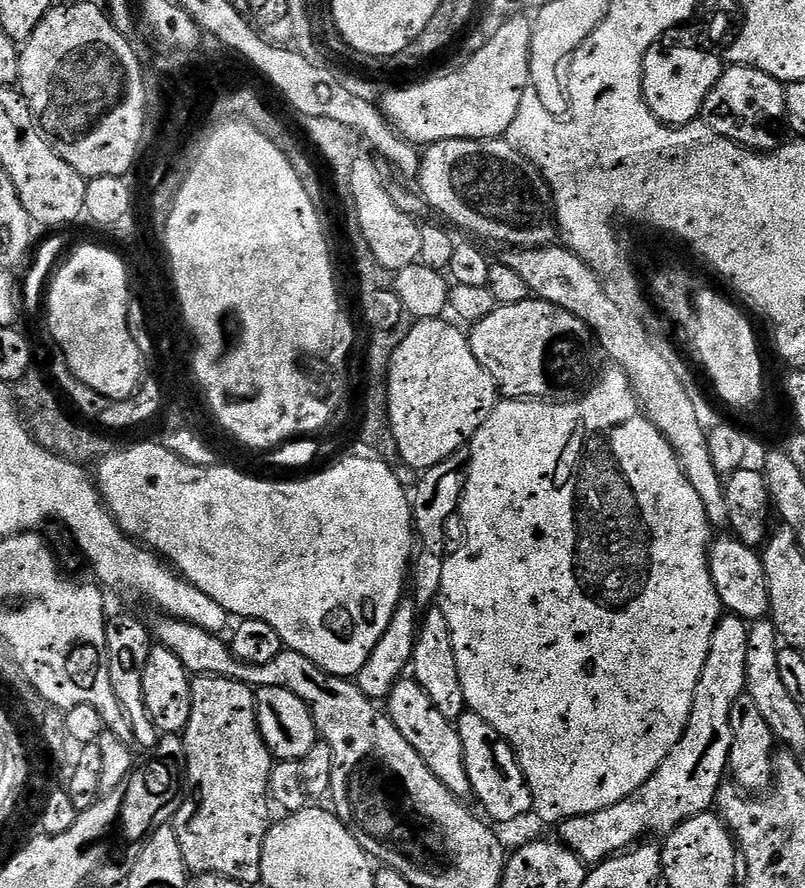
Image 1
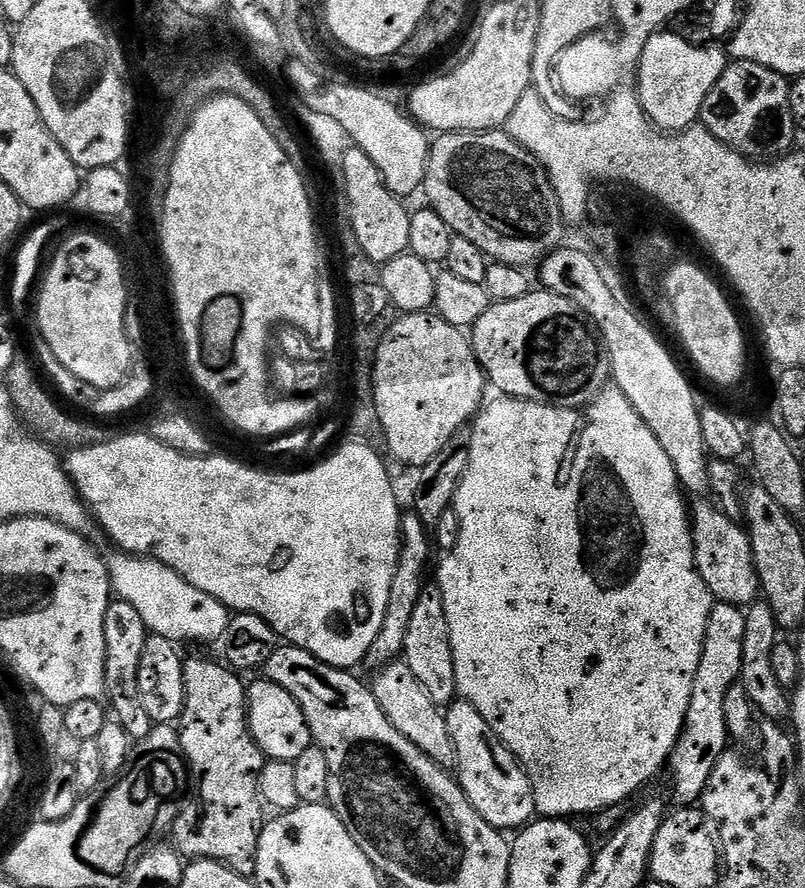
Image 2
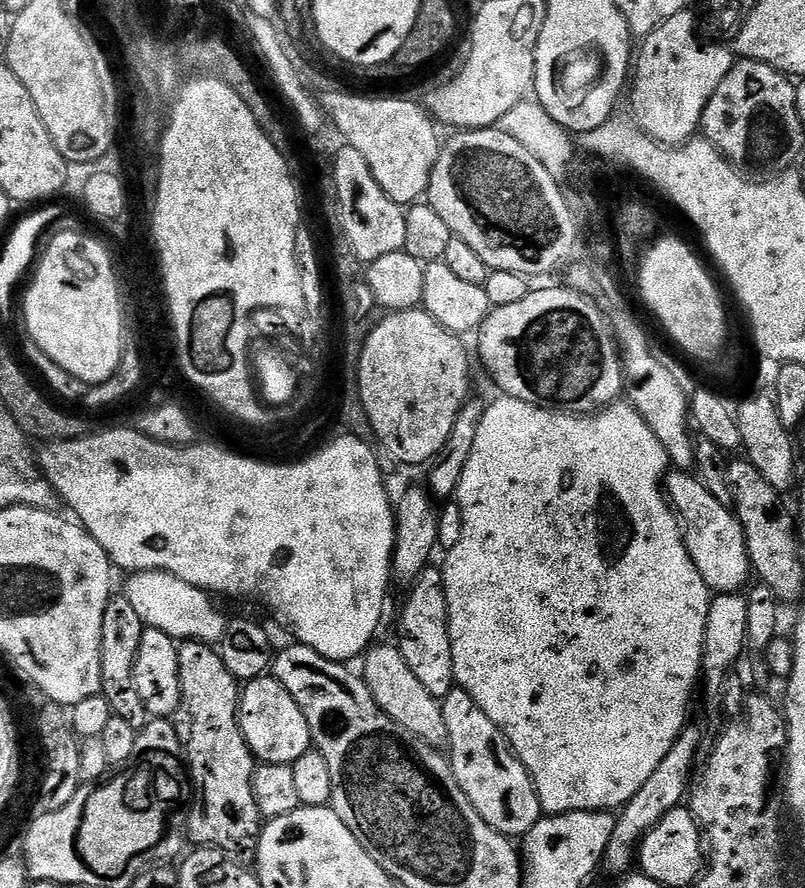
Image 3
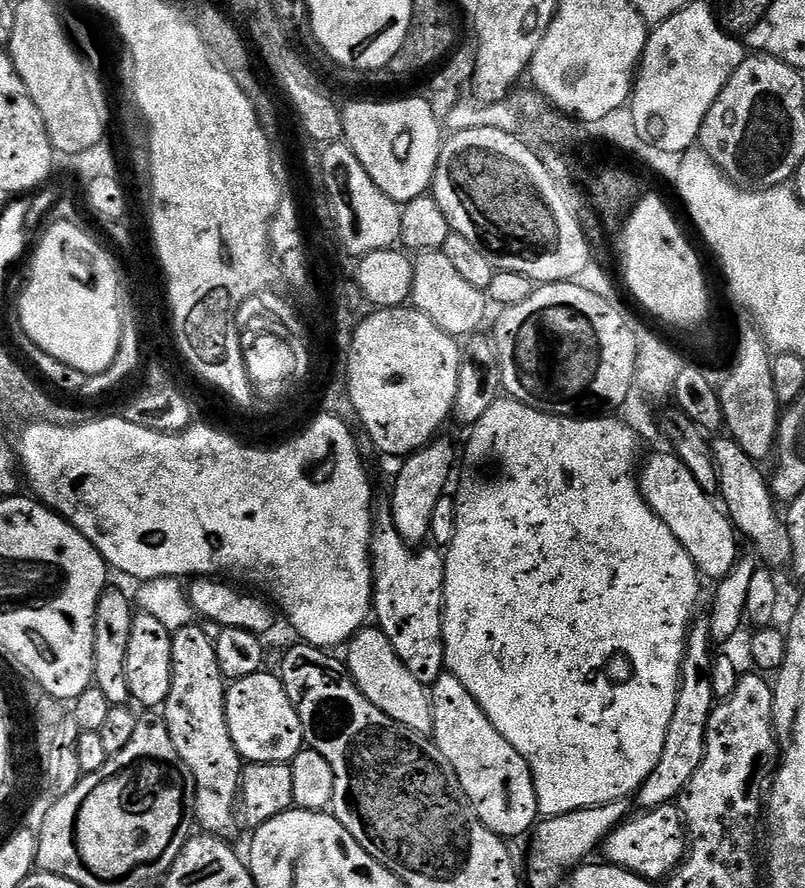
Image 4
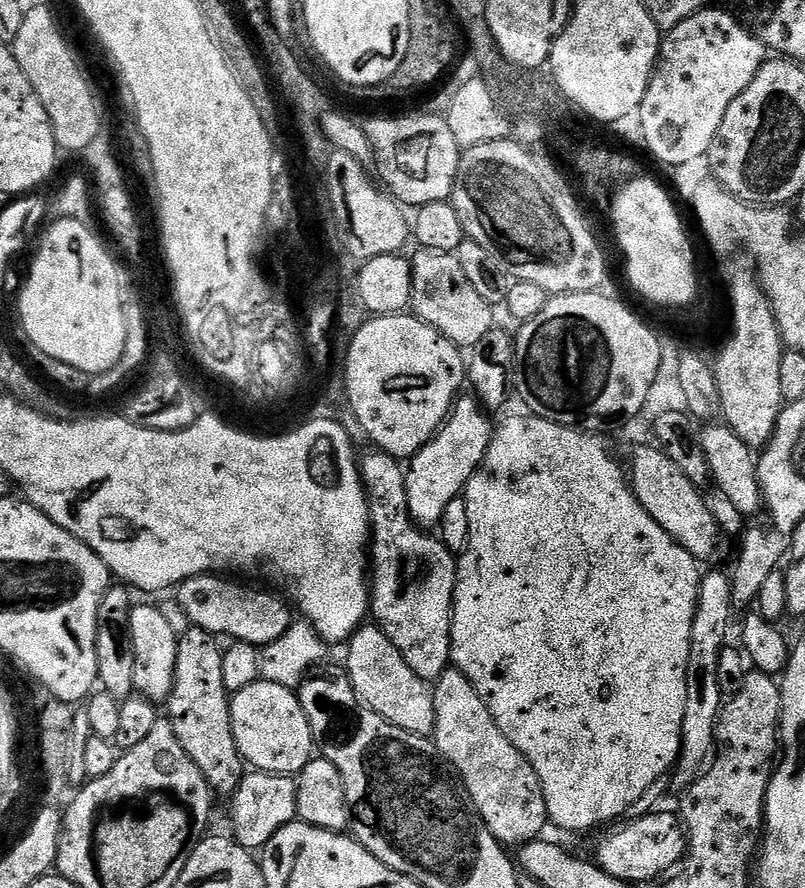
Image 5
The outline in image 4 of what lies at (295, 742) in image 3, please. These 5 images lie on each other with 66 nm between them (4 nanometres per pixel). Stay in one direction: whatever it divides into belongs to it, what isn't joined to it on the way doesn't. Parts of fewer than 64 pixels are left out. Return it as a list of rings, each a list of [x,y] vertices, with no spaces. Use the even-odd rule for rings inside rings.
[[[261,670],[231,681],[224,693],[226,726],[241,761],[250,764],[291,764],[306,744],[306,730],[290,702],[279,675]]]

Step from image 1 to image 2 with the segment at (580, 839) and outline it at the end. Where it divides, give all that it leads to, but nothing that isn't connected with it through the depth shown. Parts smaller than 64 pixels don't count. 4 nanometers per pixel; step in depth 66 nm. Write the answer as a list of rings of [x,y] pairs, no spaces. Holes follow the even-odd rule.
[[[713,603],[706,626],[702,658],[690,694],[690,706],[684,719],[684,730],[670,757],[672,792],[680,806],[695,805],[706,790],[710,770],[729,747],[730,733],[726,726],[726,694],[737,683],[742,670],[742,638],[746,634],[744,612],[735,604]]]

